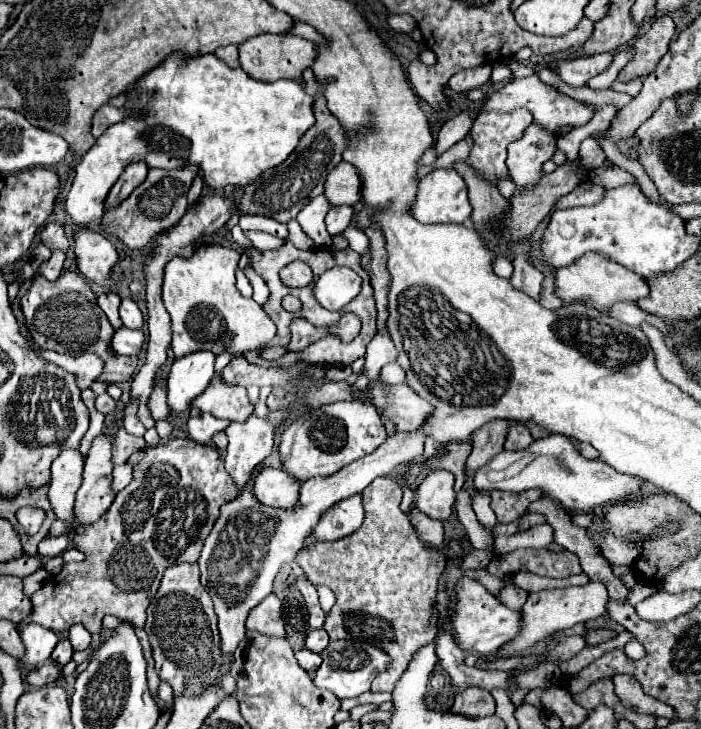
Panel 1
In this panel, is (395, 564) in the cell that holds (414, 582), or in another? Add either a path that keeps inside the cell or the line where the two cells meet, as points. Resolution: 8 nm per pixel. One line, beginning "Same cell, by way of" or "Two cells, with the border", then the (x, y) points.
Same cell, by way of (410, 566)

